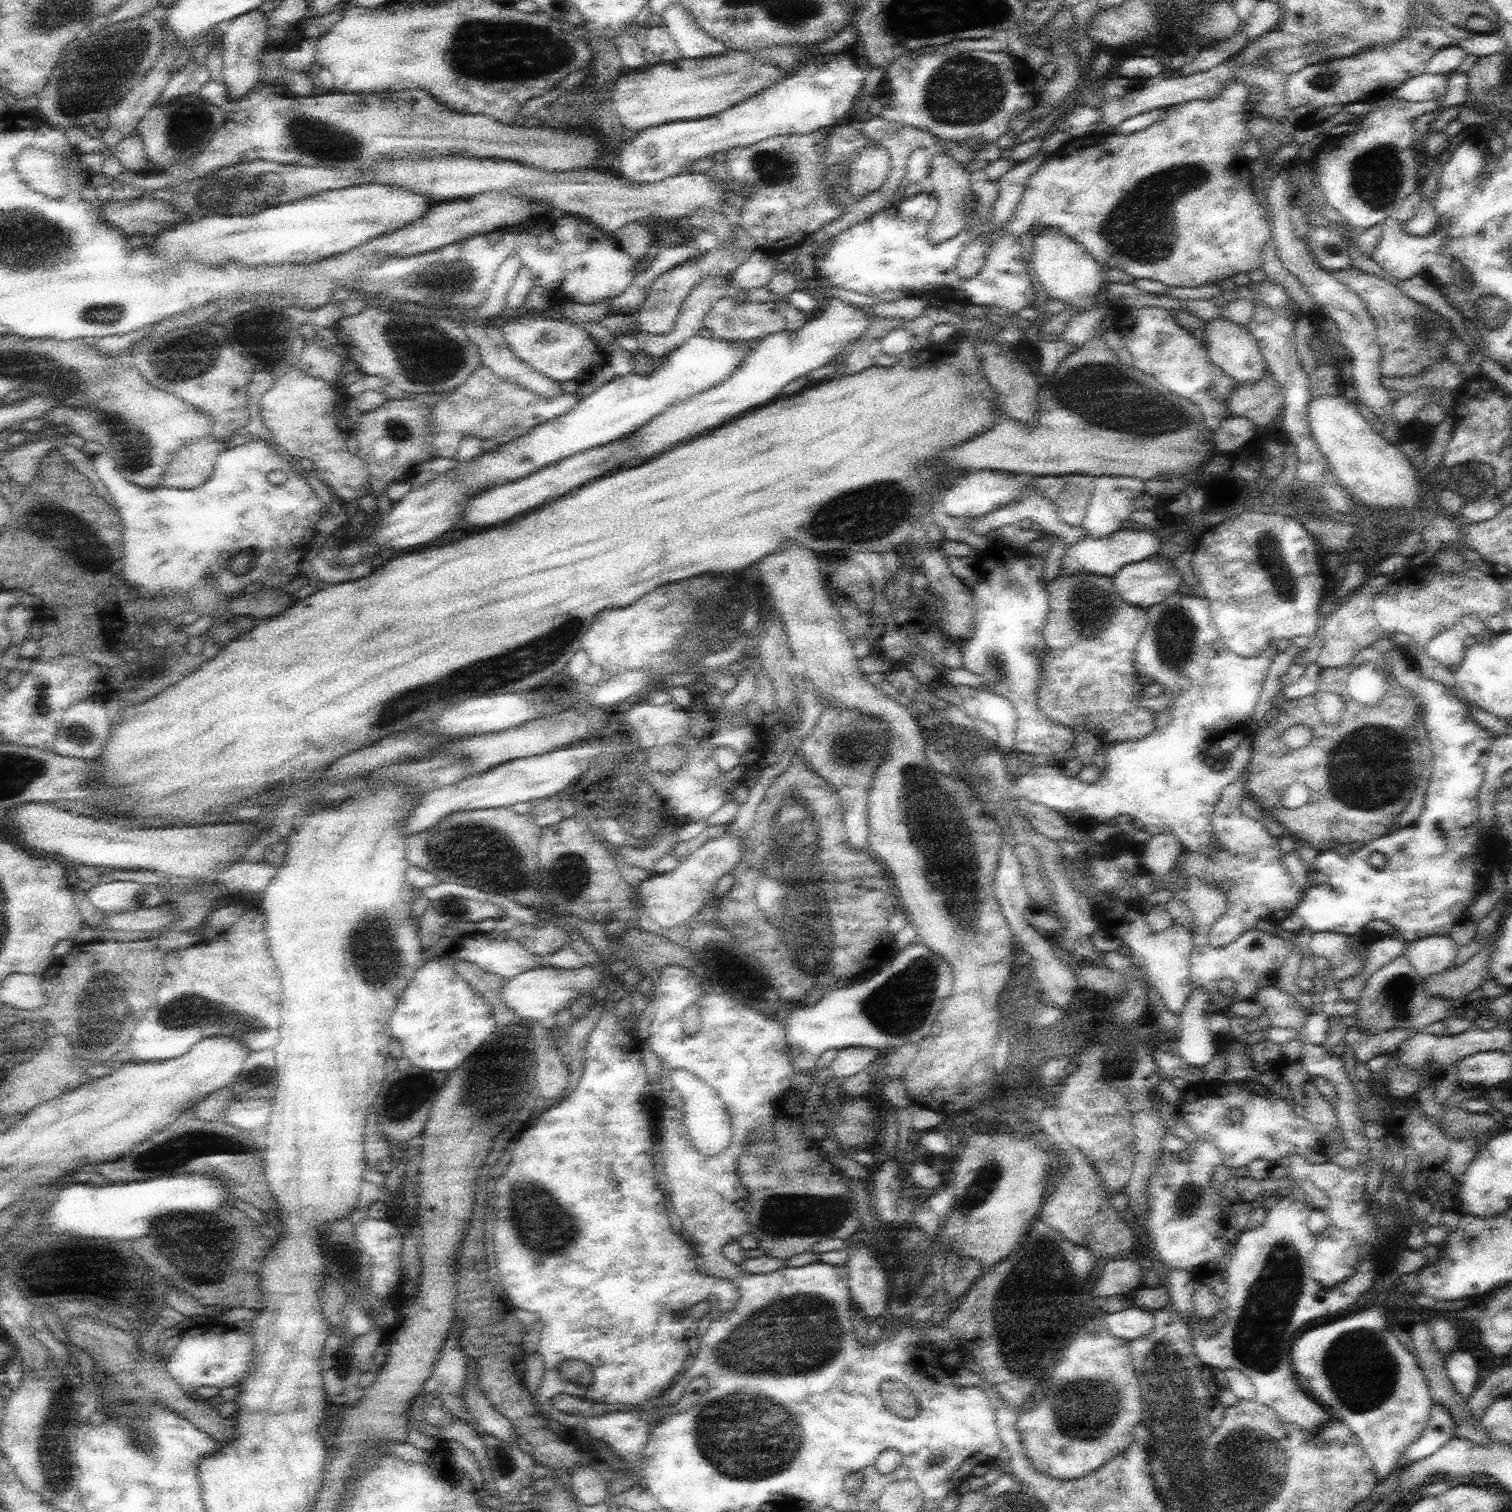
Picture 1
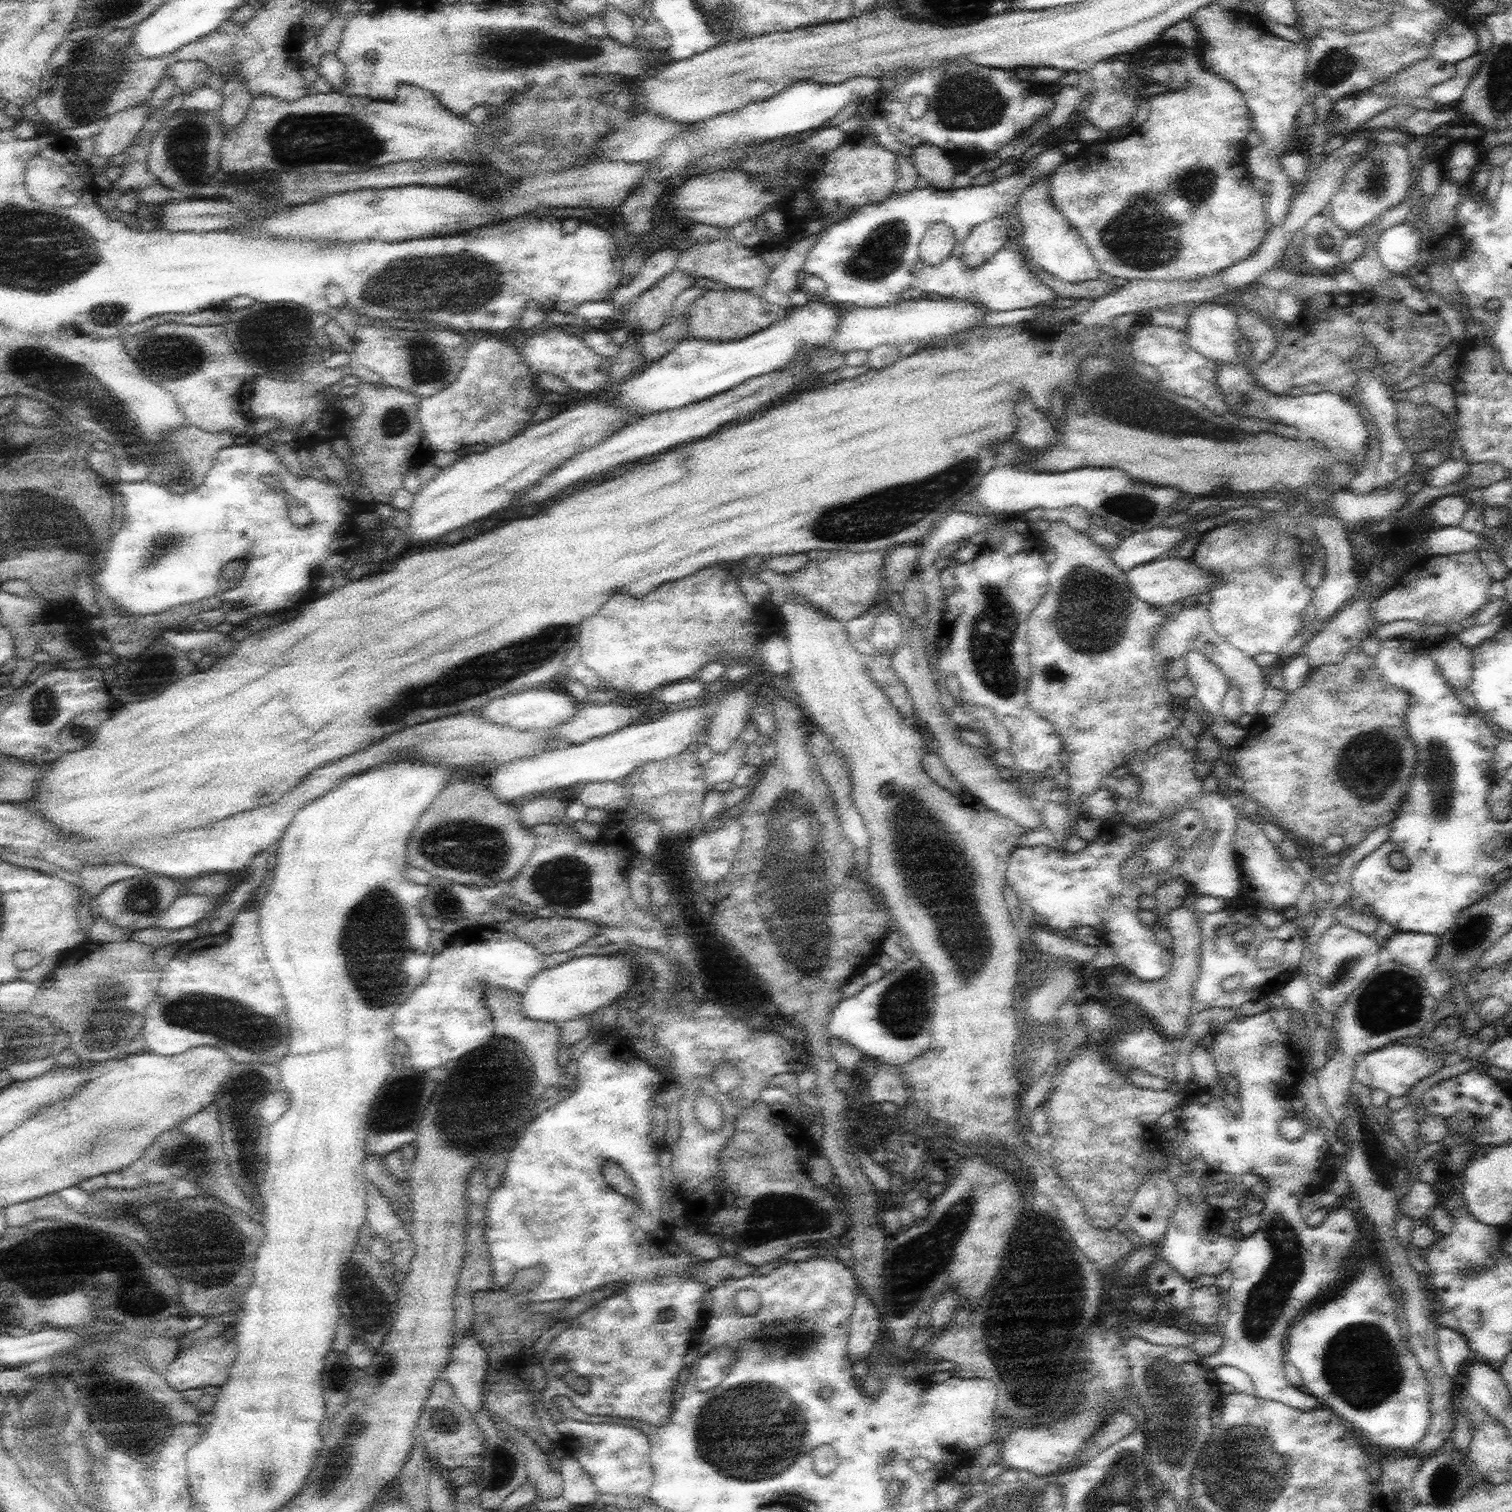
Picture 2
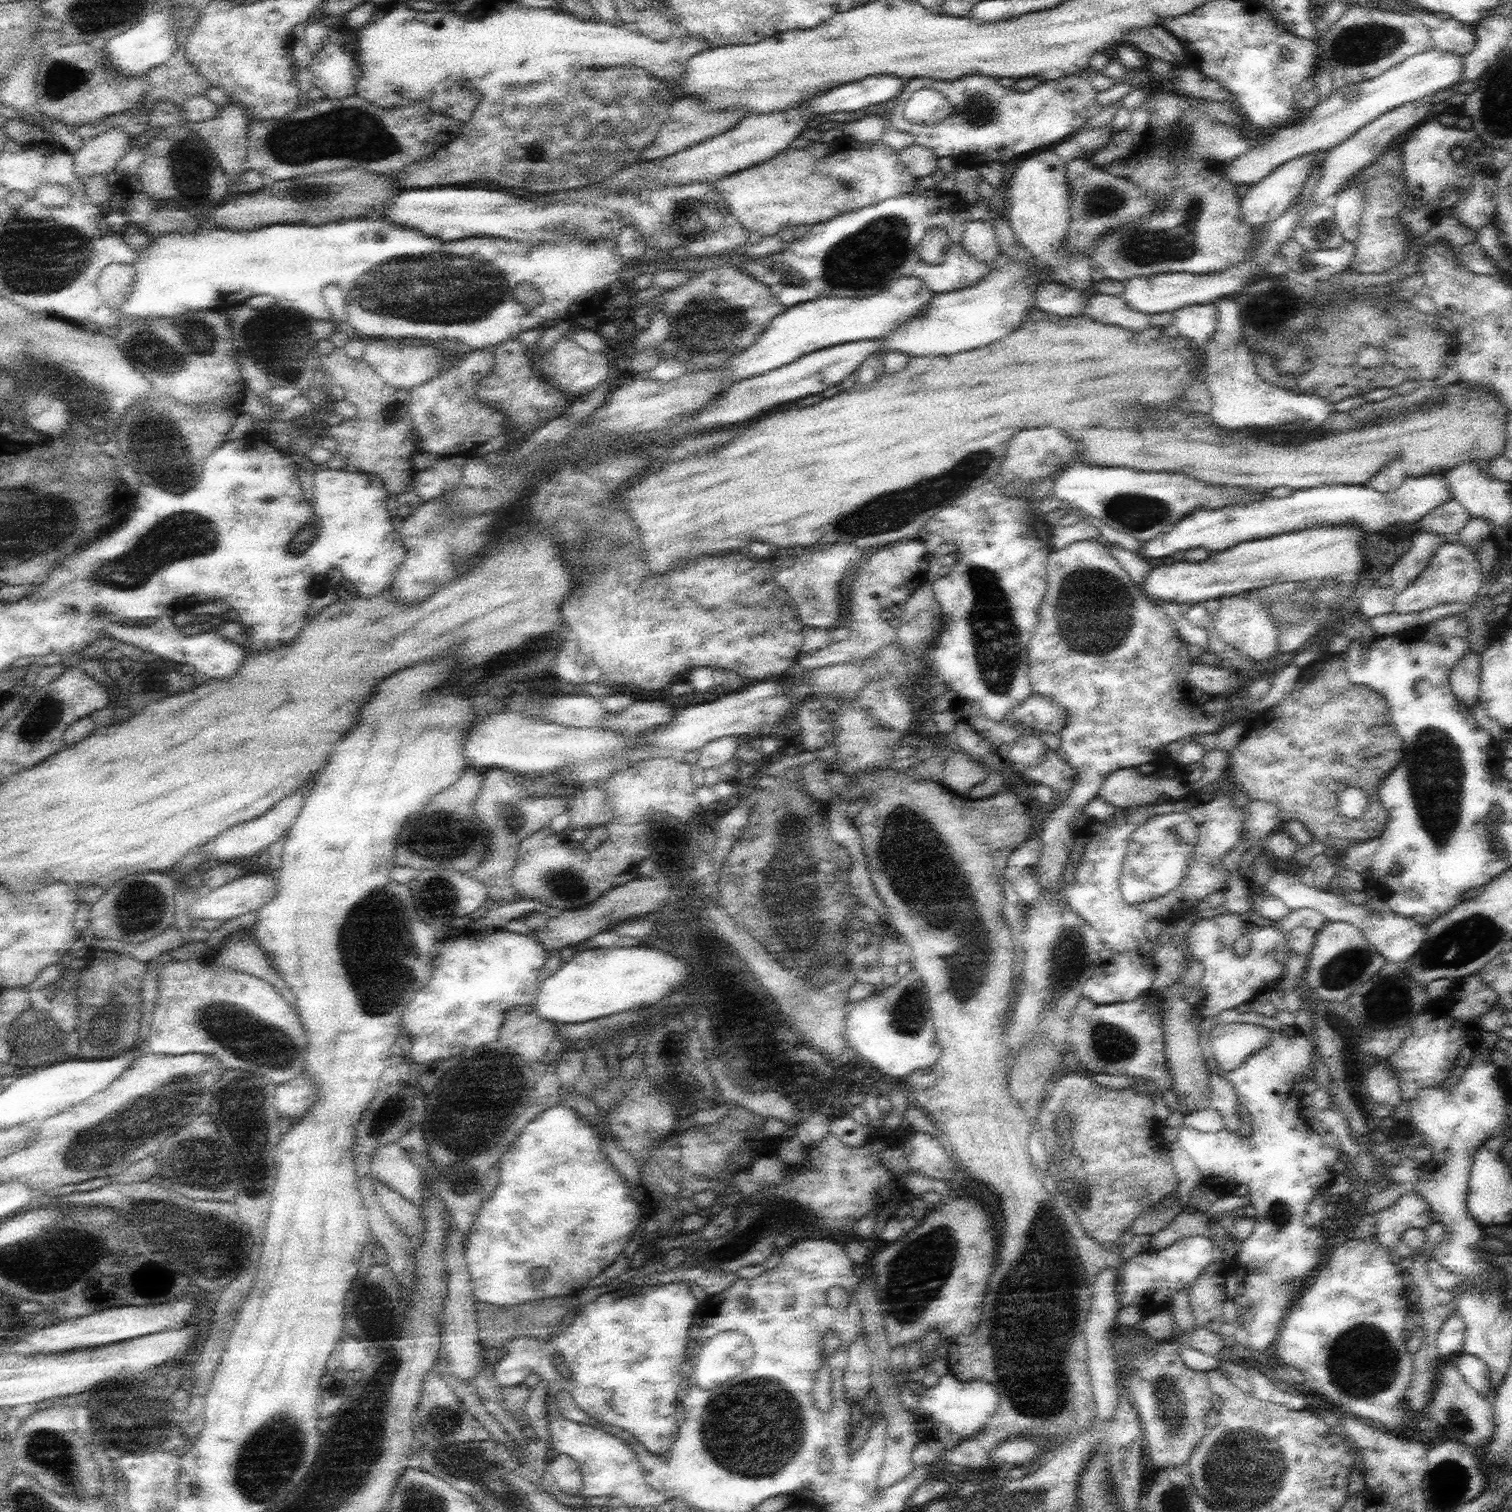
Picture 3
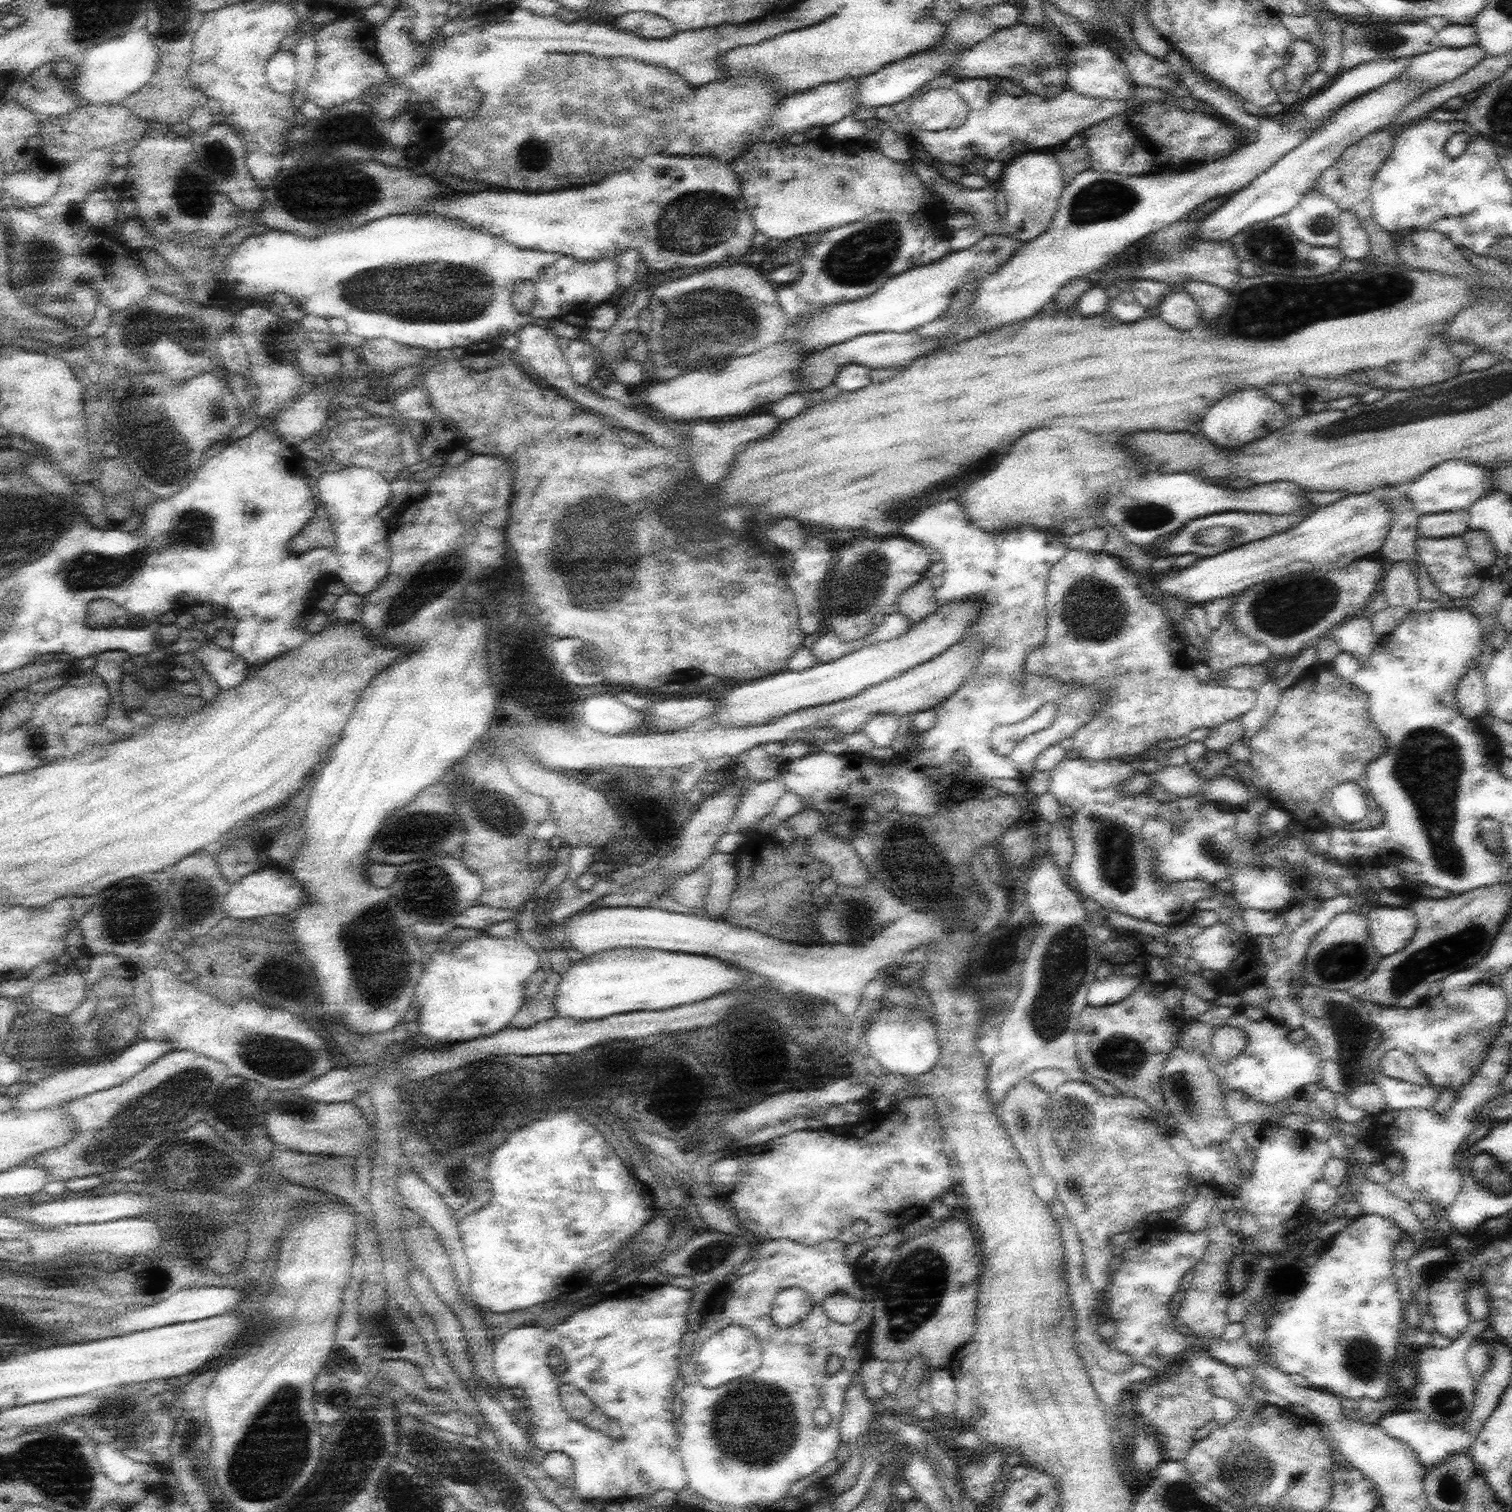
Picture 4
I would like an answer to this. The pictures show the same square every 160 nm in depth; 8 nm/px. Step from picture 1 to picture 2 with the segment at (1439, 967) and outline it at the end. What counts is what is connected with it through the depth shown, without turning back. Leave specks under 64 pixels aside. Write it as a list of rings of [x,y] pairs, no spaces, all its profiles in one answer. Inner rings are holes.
[[[1396,931],[1385,944],[1392,958],[1407,967],[1422,970],[1434,965],[1439,947],[1439,935]]]

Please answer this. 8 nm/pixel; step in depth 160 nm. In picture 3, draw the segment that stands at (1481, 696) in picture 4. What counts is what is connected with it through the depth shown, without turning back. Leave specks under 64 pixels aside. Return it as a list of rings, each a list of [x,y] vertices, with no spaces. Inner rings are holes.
[[[1468,651],[1460,660],[1460,663],[1454,665],[1450,673],[1450,684],[1456,698],[1470,709],[1477,704],[1480,688],[1480,653]]]

